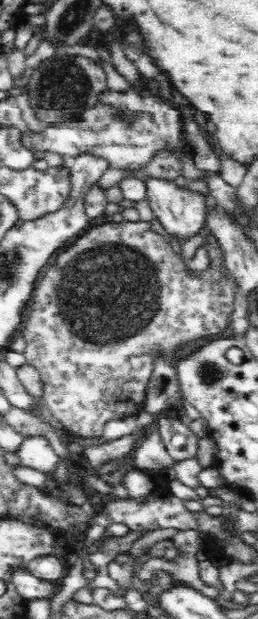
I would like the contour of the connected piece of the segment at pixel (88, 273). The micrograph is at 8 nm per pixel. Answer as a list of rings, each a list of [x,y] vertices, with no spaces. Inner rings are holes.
[[[115,222],[104,223],[95,227],[89,227],[84,235],[77,238],[72,246],[64,249],[62,254],[58,254],[55,265],[50,264],[43,267],[41,280],[37,279],[33,290],[31,302],[26,312],[25,320],[19,329],[19,334],[25,339],[26,347],[23,351],[26,363],[34,365],[41,376],[44,390],[41,394],[41,402],[46,405],[49,414],[52,414],[58,422],[63,425],[64,430],[70,435],[77,435],[82,438],[101,437],[105,425],[112,420],[124,420],[127,417],[135,416],[143,408],[145,389],[152,374],[152,352],[154,350],[163,350],[167,357],[172,360],[174,354],[186,346],[186,344],[195,343],[196,340],[206,339],[208,336],[219,334],[228,328],[232,311],[234,310],[235,296],[239,294],[239,286],[235,278],[229,274],[224,276],[222,268],[225,264],[225,256],[217,242],[216,237],[206,236],[206,258],[210,259],[210,266],[206,264],[206,270],[200,272],[190,272],[182,255],[174,252],[168,244],[169,238],[166,235],[156,234],[148,222]]]

